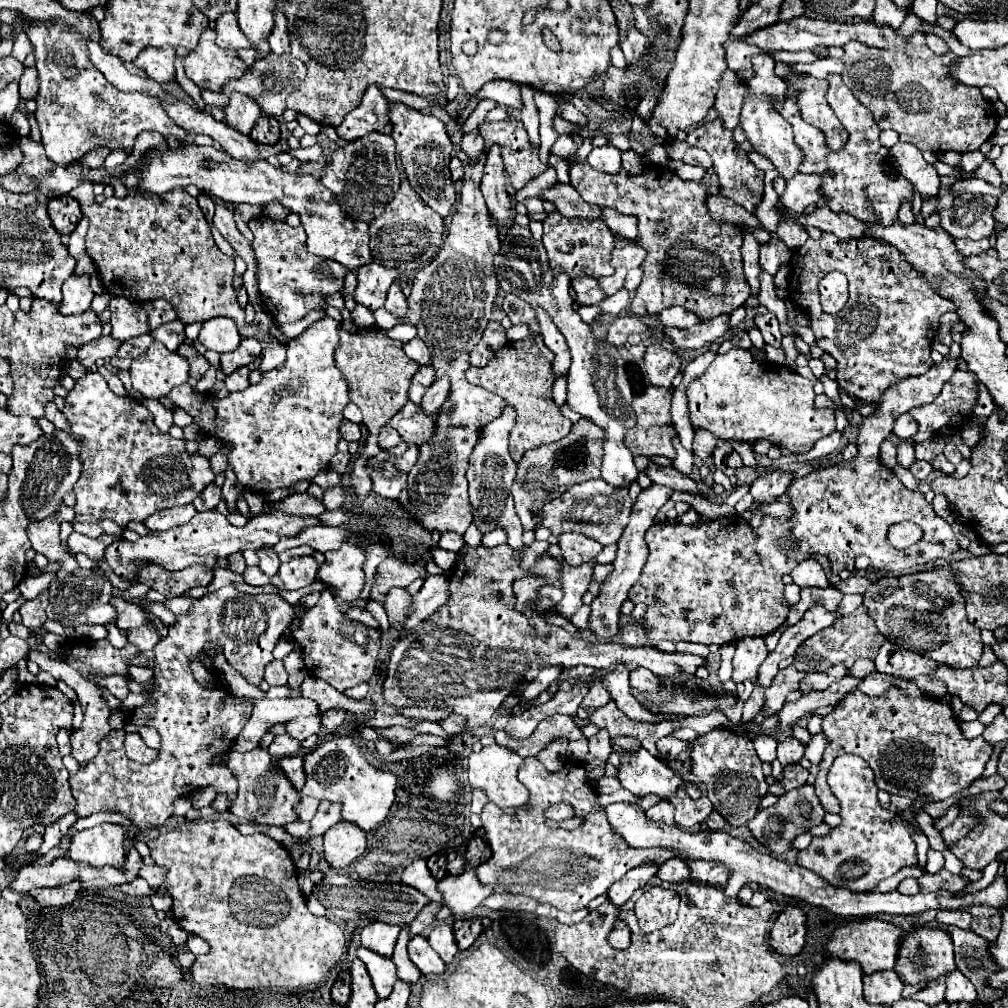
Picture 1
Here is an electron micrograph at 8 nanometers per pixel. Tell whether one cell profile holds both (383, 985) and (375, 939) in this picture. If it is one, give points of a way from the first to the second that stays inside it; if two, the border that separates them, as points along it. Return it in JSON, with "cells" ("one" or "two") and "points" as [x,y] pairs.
{"cells":"two","points":[[361,946],[365,948],[370,948],[372,951],[378,952],[380,955],[392,957]]}

